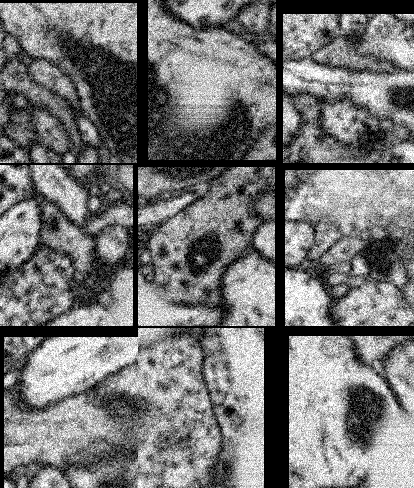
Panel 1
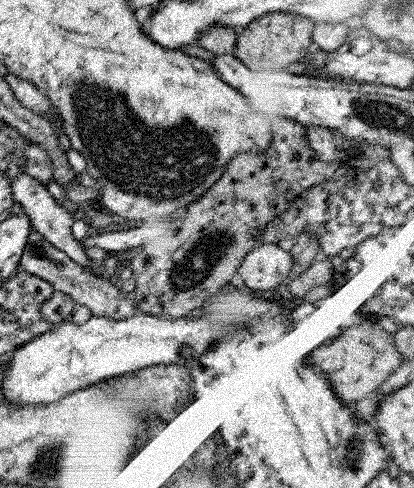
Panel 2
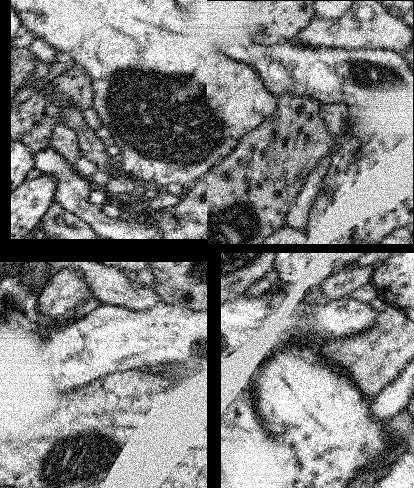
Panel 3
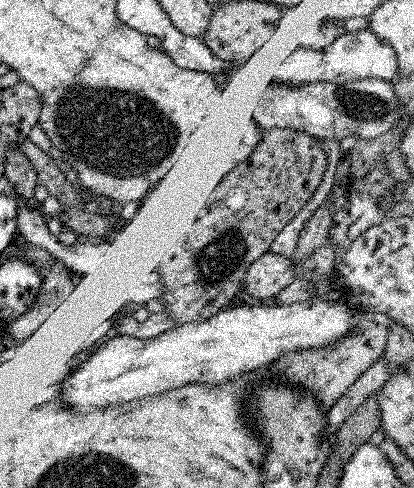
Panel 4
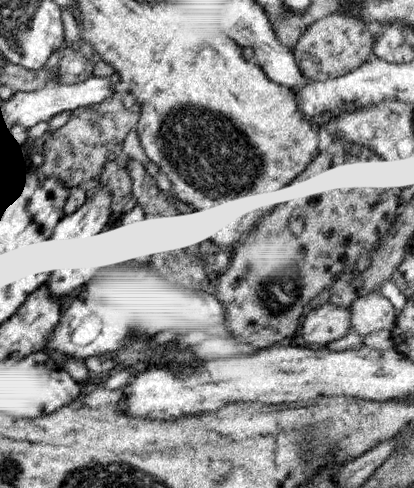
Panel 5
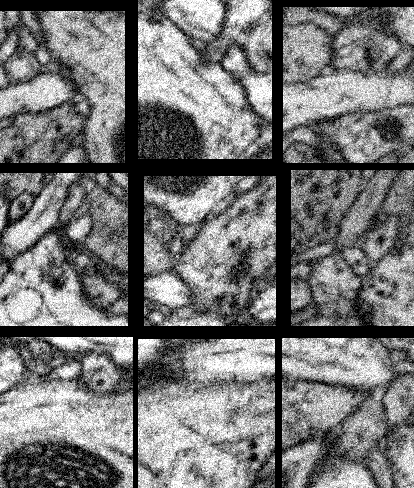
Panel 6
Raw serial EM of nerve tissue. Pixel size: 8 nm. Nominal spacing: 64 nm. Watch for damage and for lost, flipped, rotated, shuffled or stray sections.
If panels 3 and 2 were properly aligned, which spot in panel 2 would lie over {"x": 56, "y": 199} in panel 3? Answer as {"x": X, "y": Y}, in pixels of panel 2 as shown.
{"x": 37, "y": 232}

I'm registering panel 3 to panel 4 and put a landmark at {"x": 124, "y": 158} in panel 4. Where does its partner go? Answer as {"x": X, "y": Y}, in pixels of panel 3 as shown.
{"x": 174, "y": 141}

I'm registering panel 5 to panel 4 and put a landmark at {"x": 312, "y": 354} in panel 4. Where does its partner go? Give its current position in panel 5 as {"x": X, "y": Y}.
{"x": 359, "y": 398}

